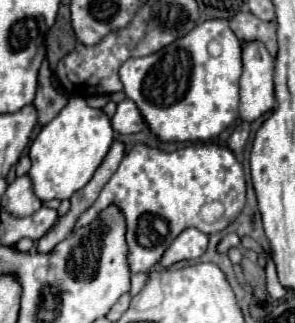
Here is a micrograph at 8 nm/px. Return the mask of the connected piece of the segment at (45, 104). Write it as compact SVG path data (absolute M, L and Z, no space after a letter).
M43 62L41 70L39 70L39 84L37 84L37 112L39 112L39 126L51 122L55 118L55 114L59 114L59 110L67 104L67 96L57 96L55 88L53 88L53 72L49 70L49 64Z

